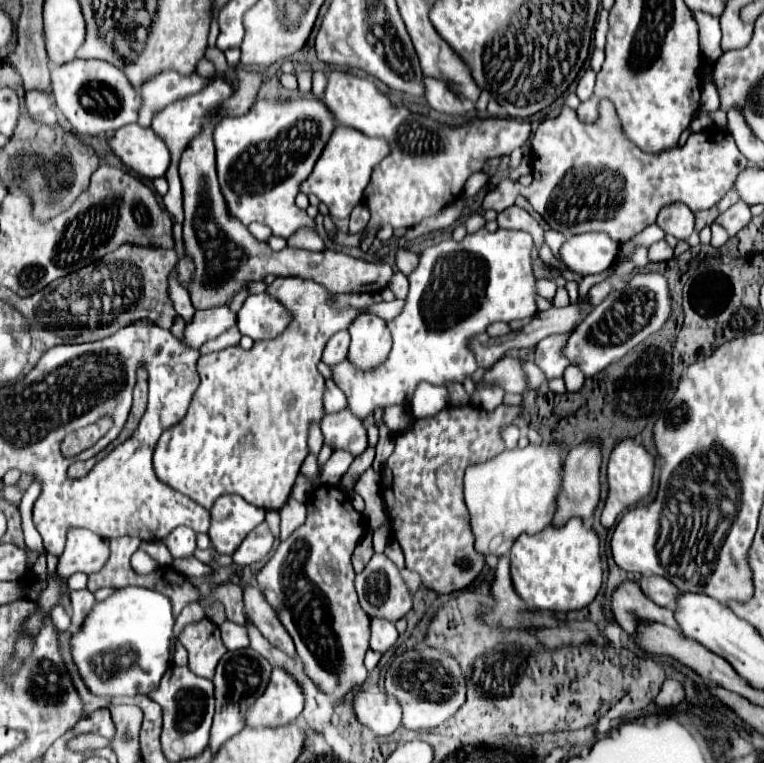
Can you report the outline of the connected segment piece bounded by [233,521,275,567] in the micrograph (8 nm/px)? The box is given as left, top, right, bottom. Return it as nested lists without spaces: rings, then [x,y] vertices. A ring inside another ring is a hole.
[[[263,521],[261,525],[257,525],[257,529],[253,533],[247,535],[247,539],[239,545],[239,549],[233,553],[233,561],[241,567],[251,565],[261,561],[273,547],[273,533],[269,529],[269,525]]]

